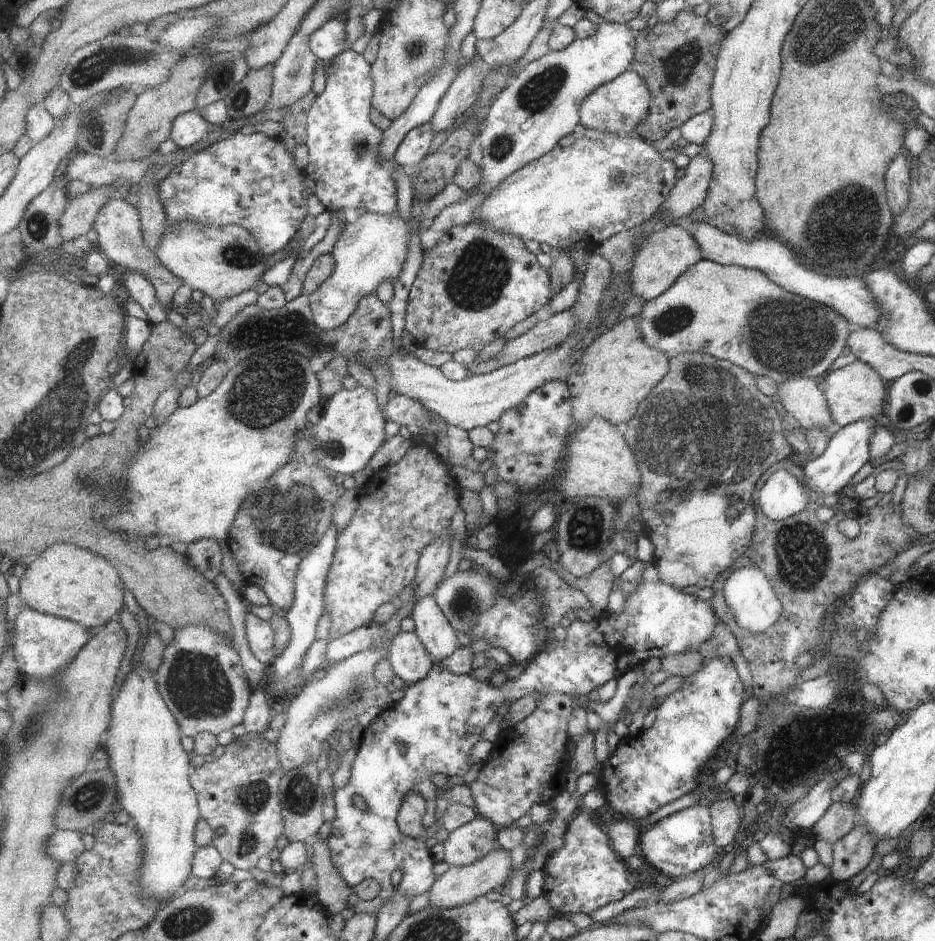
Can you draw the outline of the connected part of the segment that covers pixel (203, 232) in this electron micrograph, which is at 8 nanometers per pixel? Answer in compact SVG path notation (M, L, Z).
M188 222L174 227L172 224L157 254L173 273L194 290L212 297L217 304L255 289L262 282L262 276L269 270L270 264L270 255L264 252L259 240L240 225L221 227Z

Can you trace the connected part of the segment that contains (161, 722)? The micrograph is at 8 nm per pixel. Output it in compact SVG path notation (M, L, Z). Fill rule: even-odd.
M142 656L139 665L131 672L128 673L127 677L123 680L119 693L115 698L113 718L111 720L111 730L108 732L106 744L108 744L109 751L111 752L113 766L117 774L117 781L119 784L119 802L120 809L126 809L132 816L130 823L133 823L139 828L139 831L143 834L145 840L145 847L147 852L145 853L145 873L143 876L143 883L145 884L145 891L147 895L157 896L161 898L161 904L166 901L171 901L174 897L183 894L186 888L186 882L188 878L193 876L193 868L196 858L196 853L199 851L199 841L197 840L197 826L199 825L200 819L203 818L201 813L201 806L199 803L199 793L196 792L195 785L192 784L191 776L194 774L194 767L192 765L192 757L194 753L189 753L182 744L182 738L184 738L183 730L180 726L179 720L176 718L175 712L168 706L167 700L164 695L160 692L158 677L155 672L145 664L142 663Z

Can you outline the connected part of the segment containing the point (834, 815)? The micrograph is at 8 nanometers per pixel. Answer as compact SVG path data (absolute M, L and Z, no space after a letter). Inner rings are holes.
M852 800L848 804L830 804L826 814L818 819L811 830L816 840L833 845L844 838L854 828L855 823L855 800Z

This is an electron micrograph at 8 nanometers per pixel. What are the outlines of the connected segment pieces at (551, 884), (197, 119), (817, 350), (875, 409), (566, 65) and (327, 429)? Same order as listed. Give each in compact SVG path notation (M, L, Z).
M576 813L570 820L564 846L548 854L546 865L546 895L558 916L594 914L606 904L624 900L636 888L632 870L614 847L606 826L596 818Z
M198 111L179 116L174 124L171 139L180 149L199 143L214 128L213 124L208 122Z
M702 259L698 264L690 267L676 281L676 284L665 292L660 298L653 301L647 301L640 313L641 323L640 328L643 332L645 341L655 349L660 349L671 357L675 357L687 352L703 352L711 354L717 359L732 361L740 368L747 370L752 376L768 377L774 382L781 383L790 379L799 379L810 377L815 380L820 380L826 372L829 372L830 365L840 356L840 352L846 348L847 334L852 331L851 324L843 316L837 315L831 308L825 307L823 304L812 302L807 298L795 295L794 293L784 290L780 285L772 282L762 271L751 269L750 267L741 267L736 265L721 265L716 261Z
M856 359L852 363L832 371L824 380L824 394L836 426L843 427L866 419L879 419L886 412L886 388L882 377L866 363Z
M607 20L600 24L596 36L577 38L562 50L550 50L543 57L533 60L510 82L493 104L487 124L480 133L484 158L481 189L464 203L444 208L431 227L420 232L424 260L426 253L440 244L444 231L476 222L476 209L510 175L551 153L563 138L579 130L582 126L581 108L587 98L600 87L622 76L632 66L637 53L637 38L630 26Z
M358 386L351 390L339 392L328 404L324 405L322 419L309 436L319 445L317 455L320 464L332 474L358 474L372 462L380 449L388 442L386 434L388 418L378 404L378 395L372 390Z

